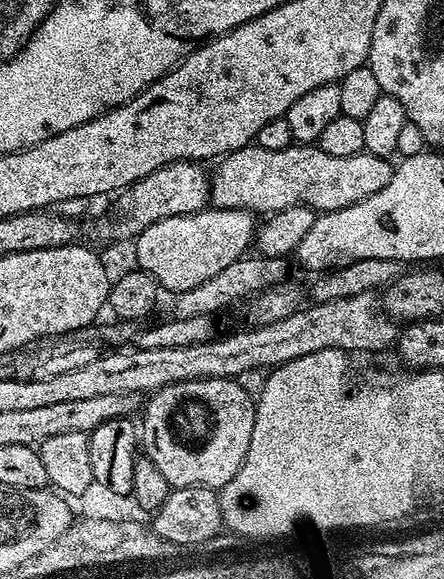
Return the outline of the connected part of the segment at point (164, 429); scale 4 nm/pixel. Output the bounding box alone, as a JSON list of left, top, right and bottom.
[142,377,256,488]

